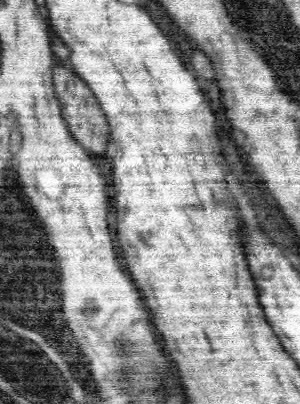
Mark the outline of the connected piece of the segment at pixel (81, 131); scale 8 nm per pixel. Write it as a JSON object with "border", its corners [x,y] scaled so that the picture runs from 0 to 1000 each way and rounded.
{"border":[[[213,156],[177,171],[177,208],[183,215],[183,238],[200,257],[203,282],[227,307],[227,322],[240,339],[273,361],[293,379],[313,384],[340,384],[353,374],[353,354],[367,344],[367,319],[360,319],[360,300],[313,240],[313,230],[300,225],[300,215],[280,200],[233,200],[240,186],[227,176],[233,156]]]}

